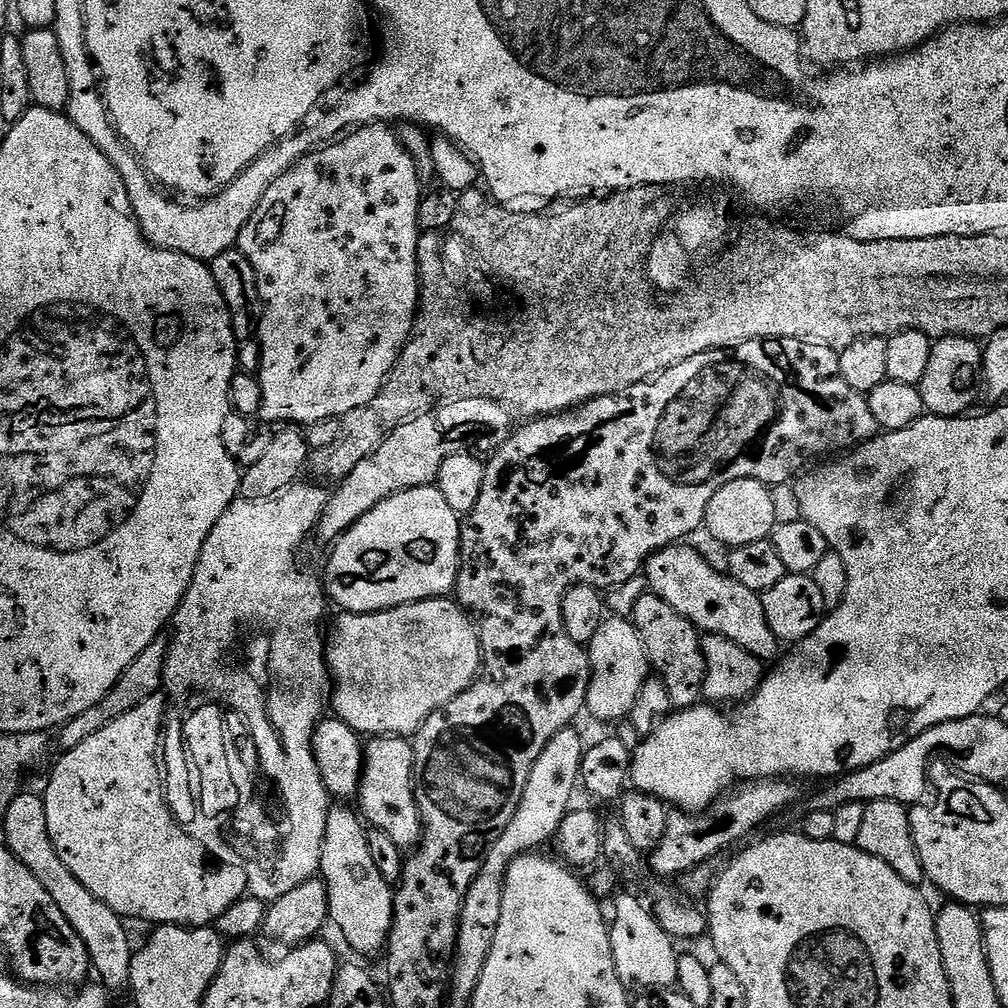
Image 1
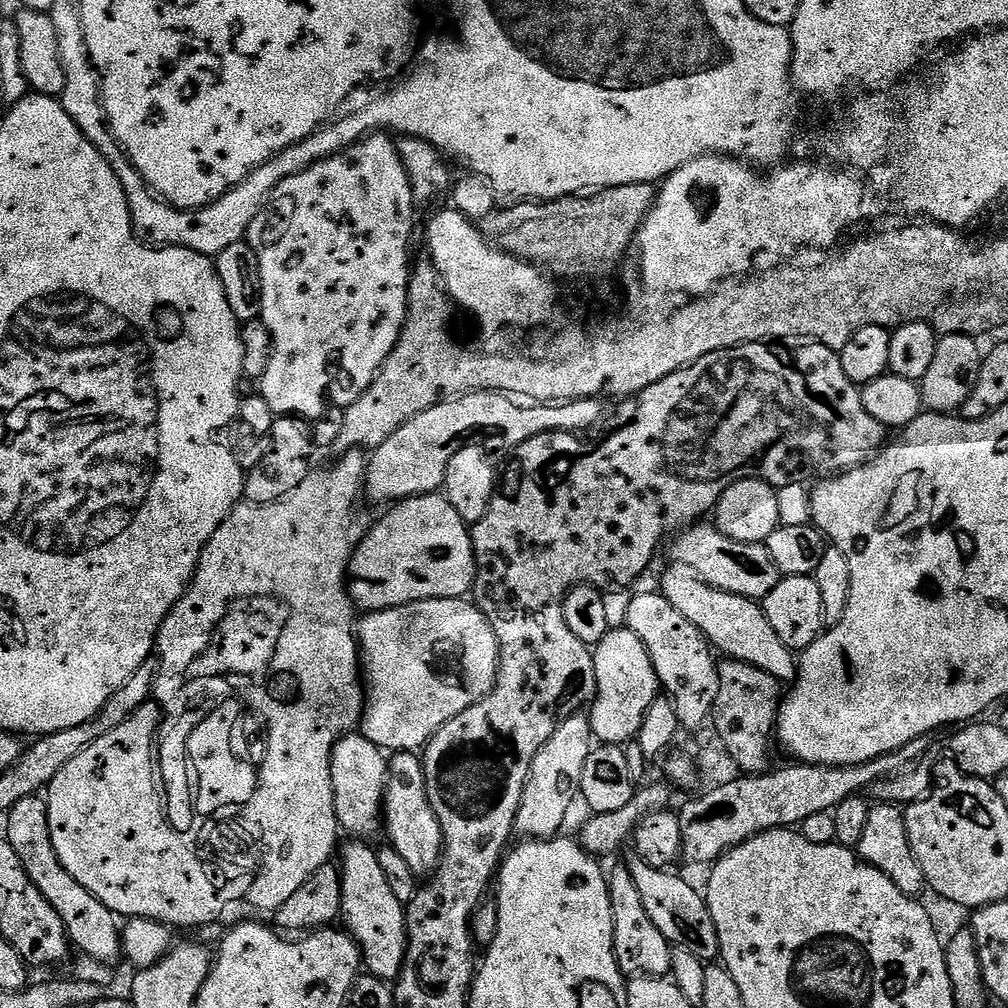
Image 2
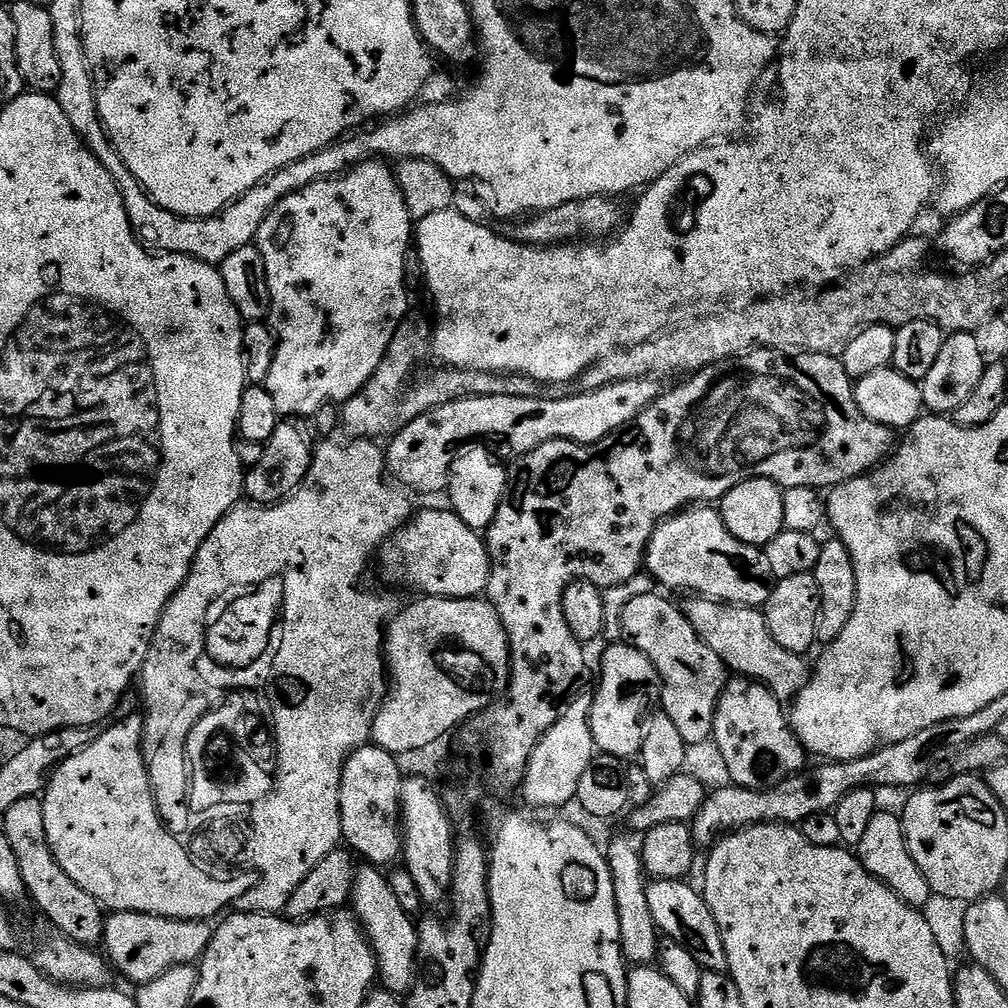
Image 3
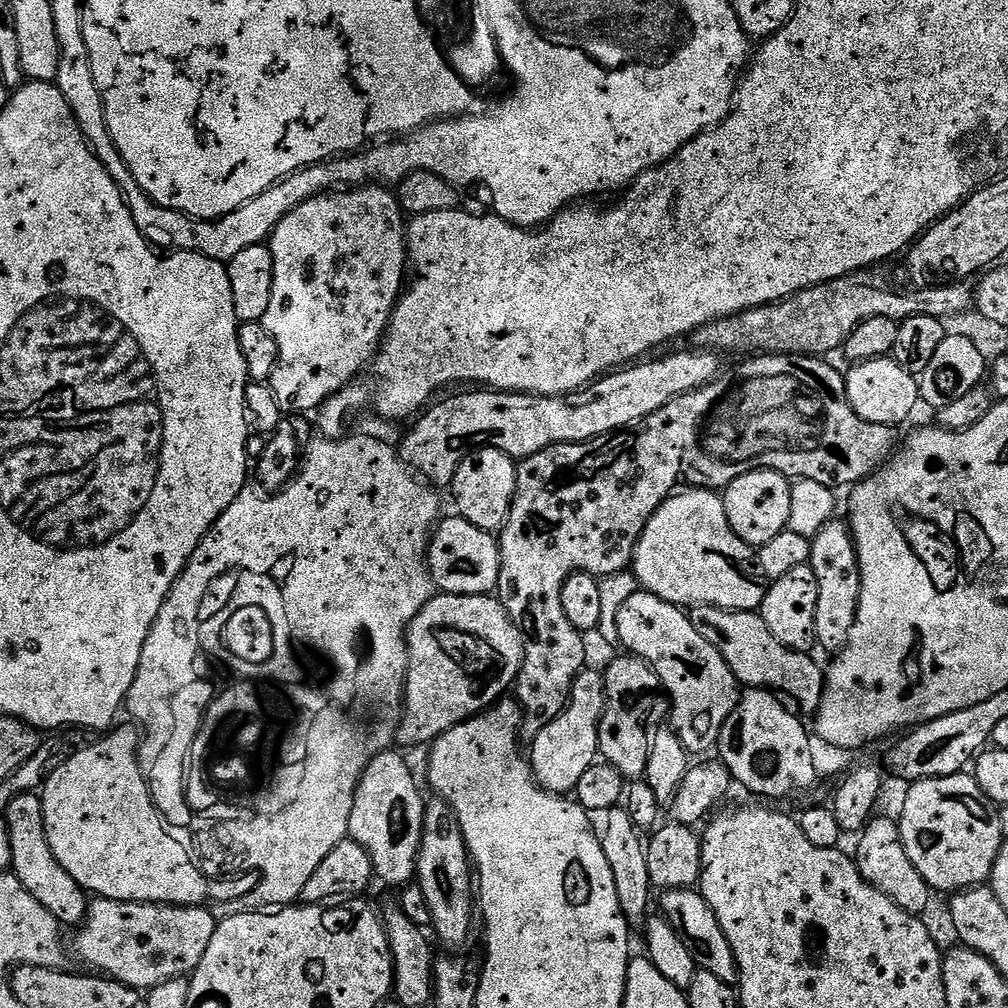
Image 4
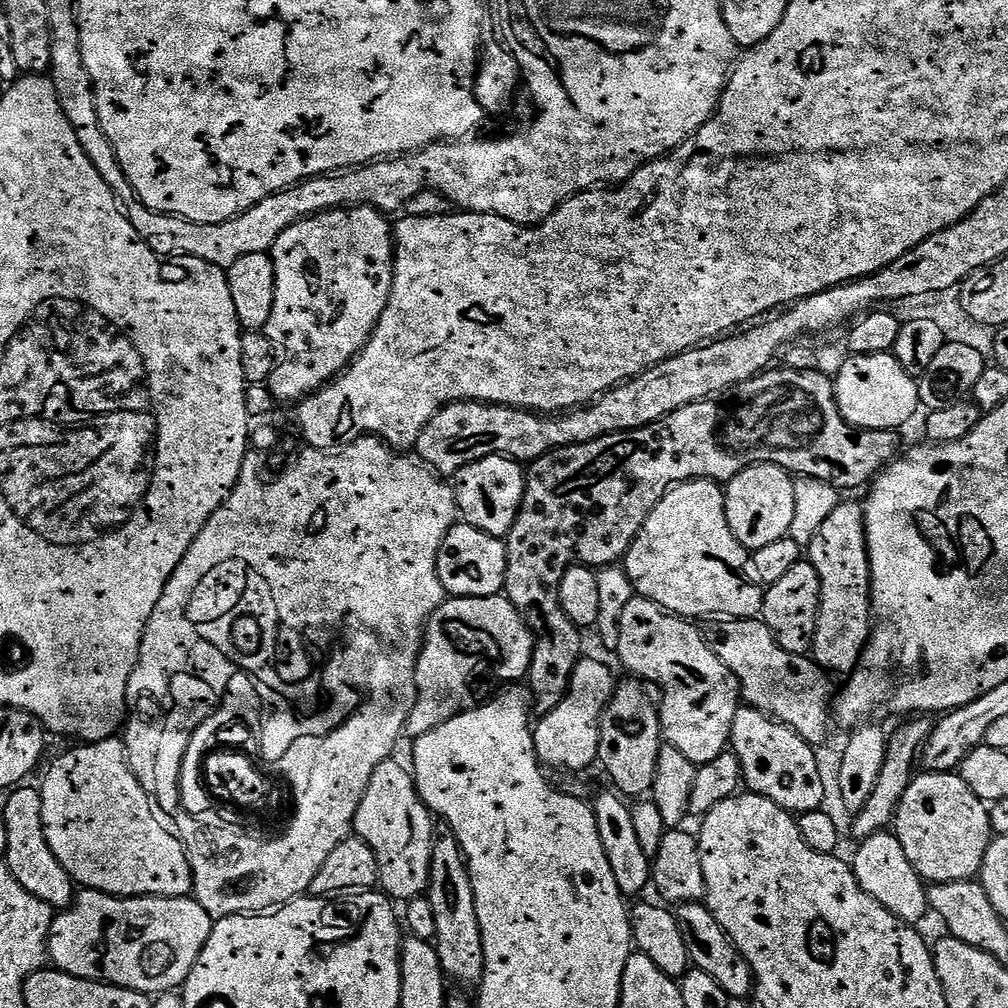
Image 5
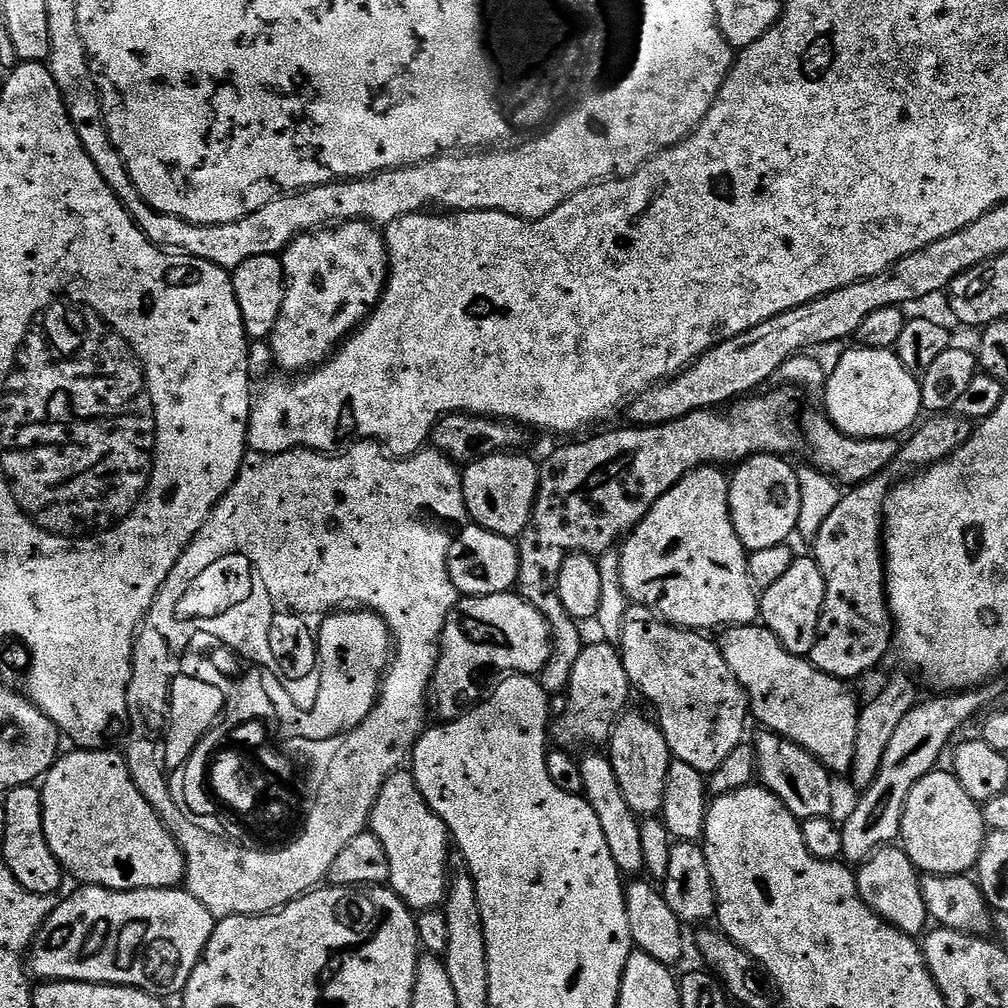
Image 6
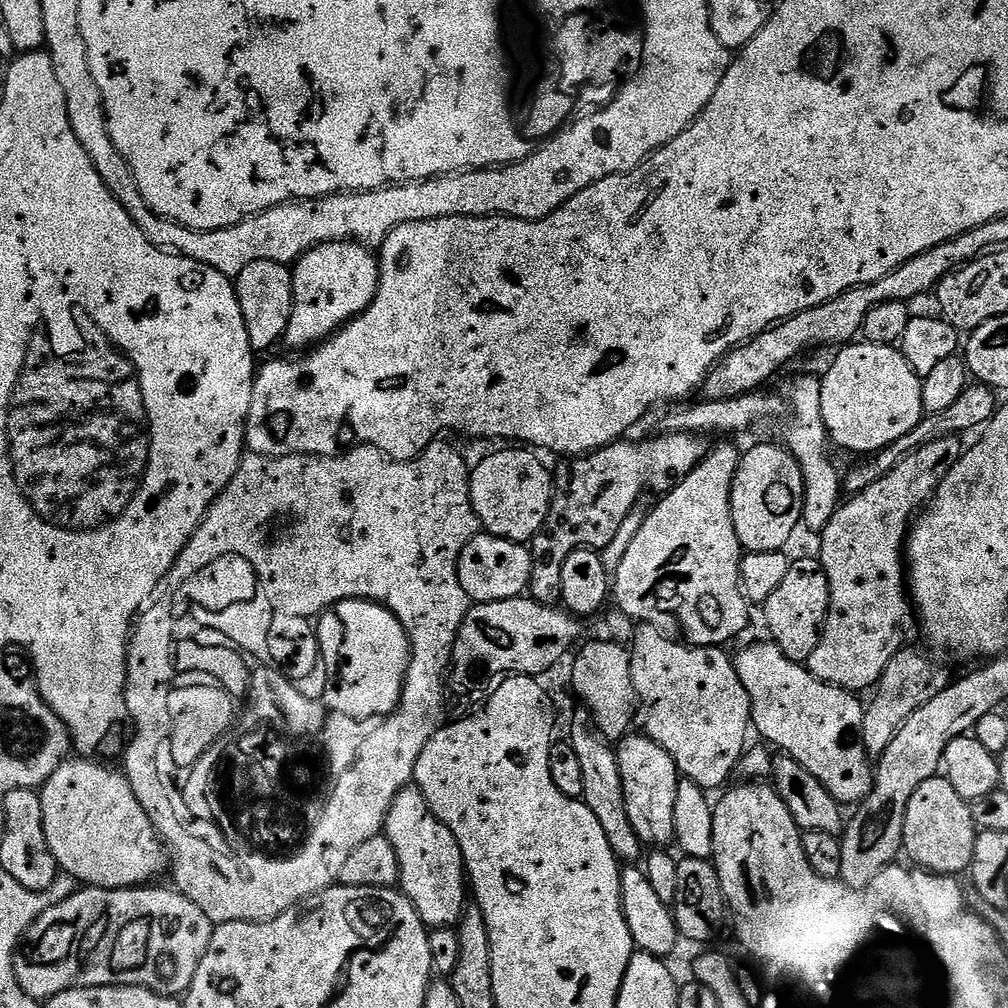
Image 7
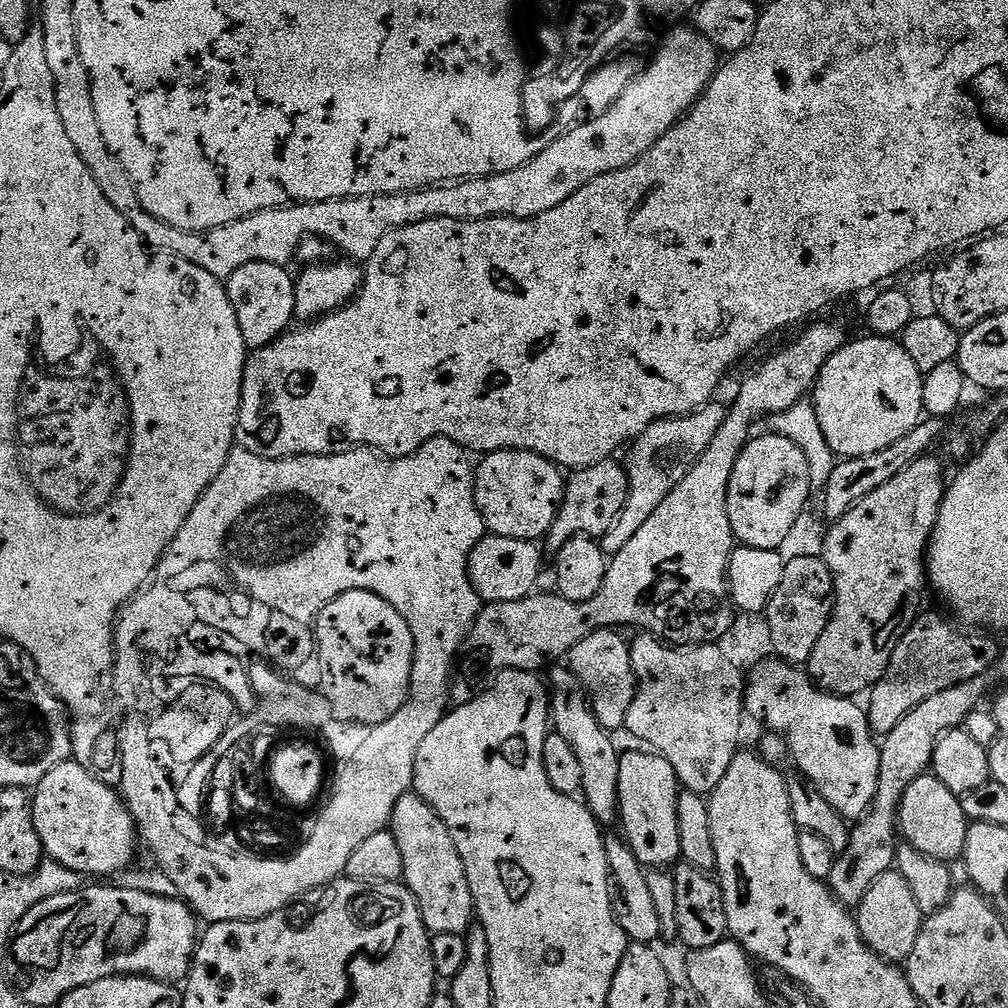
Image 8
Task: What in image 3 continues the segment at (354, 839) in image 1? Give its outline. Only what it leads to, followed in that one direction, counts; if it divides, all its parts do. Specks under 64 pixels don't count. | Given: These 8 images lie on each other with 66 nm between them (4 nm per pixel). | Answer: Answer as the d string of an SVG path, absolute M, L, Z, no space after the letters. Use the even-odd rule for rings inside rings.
M360 866L356 869L356 881L352 887L350 908L376 955L378 980L393 996L400 998L411 993L418 979L416 951L418 950L418 924L413 917L398 906L394 890L390 890L388 876L379 867Z

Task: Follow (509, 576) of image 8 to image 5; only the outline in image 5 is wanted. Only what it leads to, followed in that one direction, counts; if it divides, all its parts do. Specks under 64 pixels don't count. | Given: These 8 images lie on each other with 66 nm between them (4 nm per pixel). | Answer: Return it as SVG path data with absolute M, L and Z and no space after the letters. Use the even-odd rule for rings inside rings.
M457 522L450 529L438 550L438 576L445 593L452 598L501 595L507 570L507 543L501 537L491 536L463 522Z

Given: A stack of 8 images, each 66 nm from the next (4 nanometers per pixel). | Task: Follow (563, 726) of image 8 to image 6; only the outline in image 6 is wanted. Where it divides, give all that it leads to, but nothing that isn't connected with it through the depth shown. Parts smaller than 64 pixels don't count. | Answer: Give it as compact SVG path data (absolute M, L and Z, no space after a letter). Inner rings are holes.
M607 755L580 756L584 791L582 793L588 805L598 814L598 823L602 826L602 834L606 834L606 846L610 846L610 854L625 877L632 878L645 871L642 856L642 843L639 837L641 821L636 813L630 810L626 798L622 798L622 786L618 786L618 774L614 774L614 766Z

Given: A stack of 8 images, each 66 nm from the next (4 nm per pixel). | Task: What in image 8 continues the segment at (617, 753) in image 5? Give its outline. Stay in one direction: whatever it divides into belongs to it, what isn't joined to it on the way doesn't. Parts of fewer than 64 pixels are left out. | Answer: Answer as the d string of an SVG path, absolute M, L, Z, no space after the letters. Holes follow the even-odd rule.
M651 750L625 751L618 766L619 827L641 864L649 869L667 869L681 859L678 836L678 802L682 785L674 766Z

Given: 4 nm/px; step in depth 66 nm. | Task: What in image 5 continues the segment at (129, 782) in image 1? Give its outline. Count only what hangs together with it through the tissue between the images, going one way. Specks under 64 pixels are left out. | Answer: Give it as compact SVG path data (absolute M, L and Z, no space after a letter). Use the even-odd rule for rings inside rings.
M120 738L84 742L73 752L60 756L39 785L42 798L42 822L46 842L54 850L54 858L77 885L108 896L187 897L193 891L192 870L184 841L152 809L154 800L149 789L132 773L133 765L125 741Z

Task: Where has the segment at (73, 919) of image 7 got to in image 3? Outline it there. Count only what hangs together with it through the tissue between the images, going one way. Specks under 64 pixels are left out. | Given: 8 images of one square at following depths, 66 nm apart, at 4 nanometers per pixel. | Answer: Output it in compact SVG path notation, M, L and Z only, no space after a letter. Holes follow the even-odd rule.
M118 912L107 917L102 948L119 973L121 971L134 984L148 983L174 967L195 963L212 940L213 931L213 927L205 921L167 919L165 916L141 912Z

